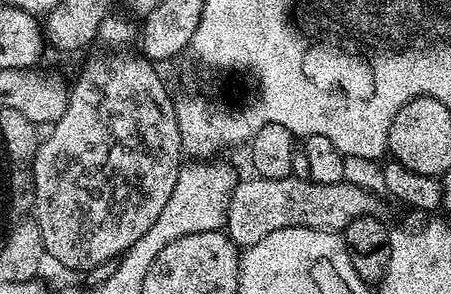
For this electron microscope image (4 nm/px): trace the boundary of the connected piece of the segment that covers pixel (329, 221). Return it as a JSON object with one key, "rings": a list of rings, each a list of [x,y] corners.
{"rings":[[[296,175],[279,179],[250,178],[236,184],[227,206],[225,224],[225,233],[243,249],[252,247],[278,229],[315,228],[339,233],[359,216],[376,216],[380,212],[378,196],[345,180],[322,184]]]}

